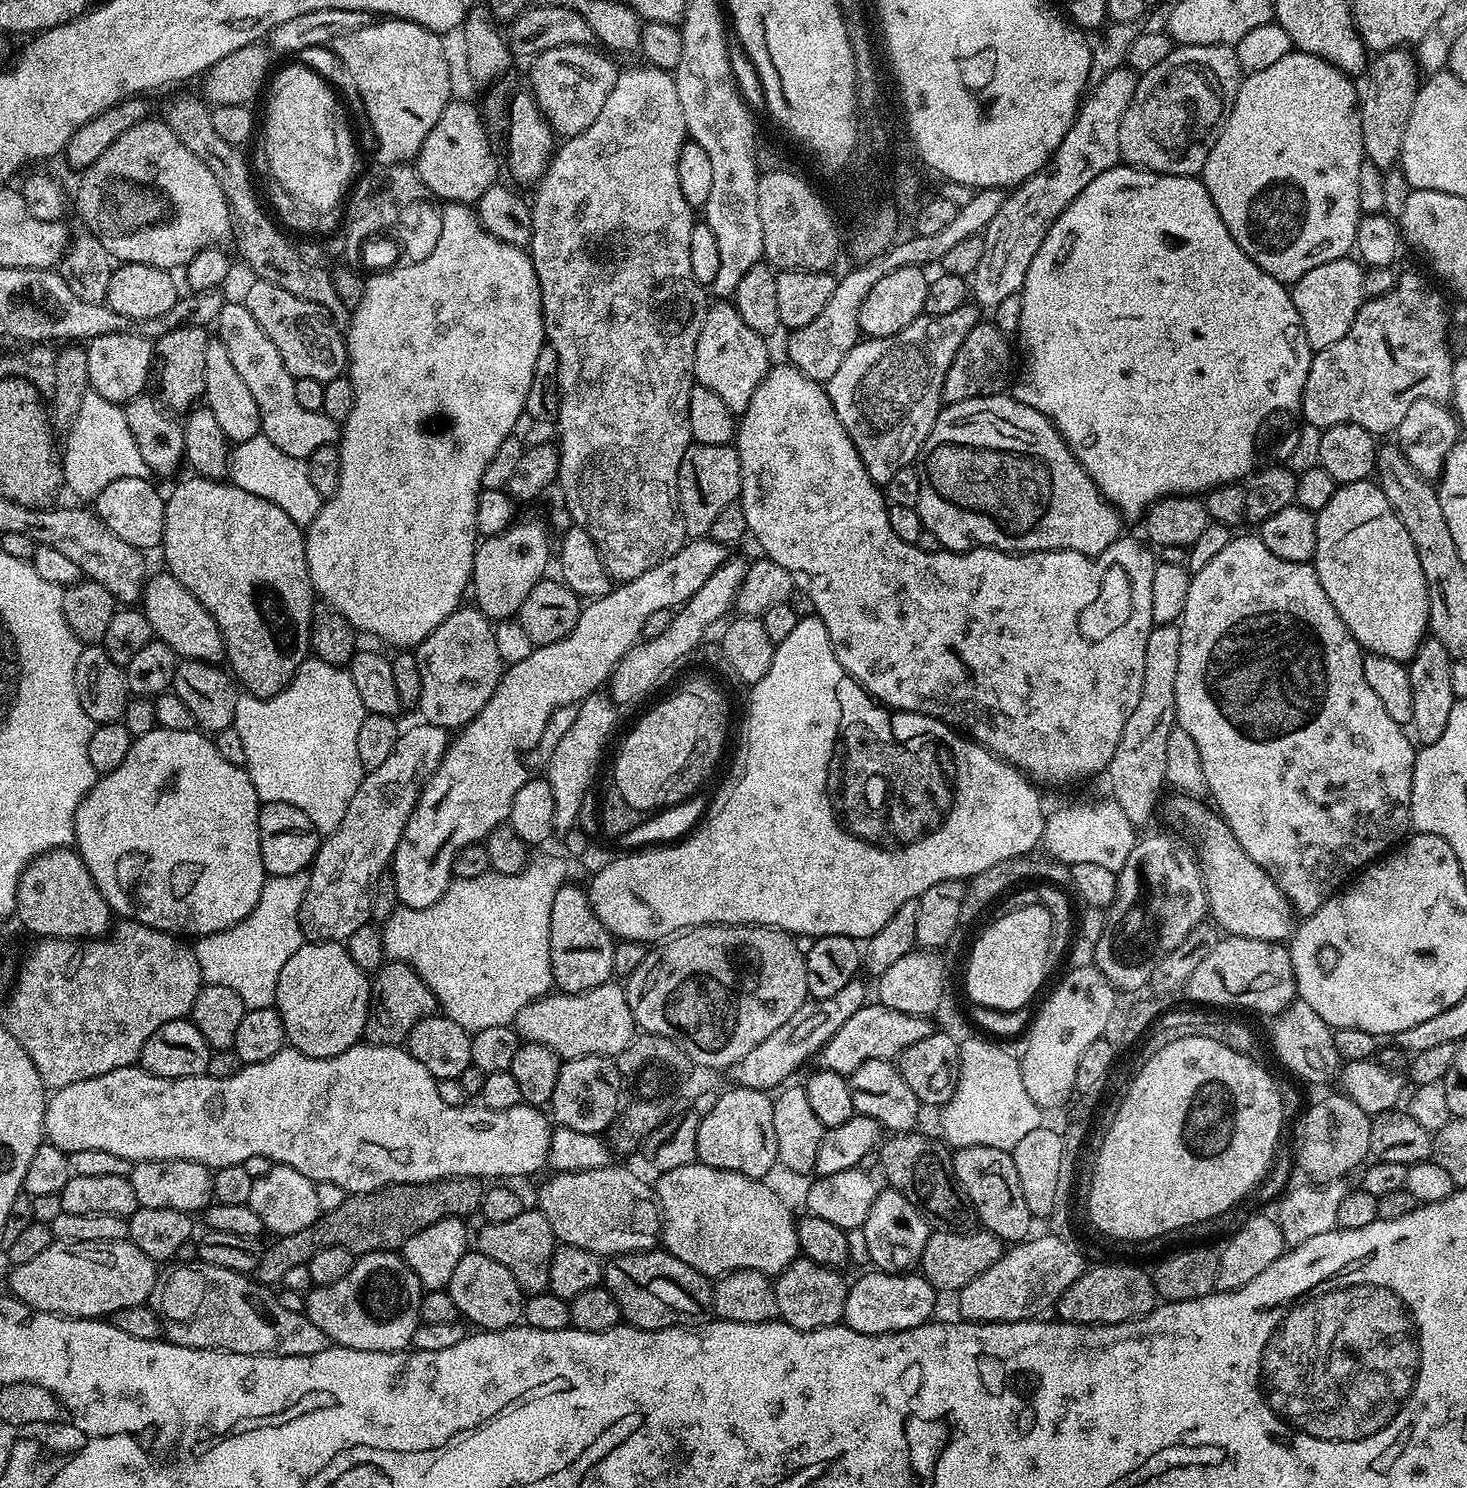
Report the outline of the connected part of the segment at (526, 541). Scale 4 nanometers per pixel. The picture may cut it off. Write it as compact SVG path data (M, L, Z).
M522 520L513 522L502 534L481 539L476 545L470 592L476 595L475 607L493 622L513 619L526 594L547 573L544 571L548 568L548 532L540 520Z

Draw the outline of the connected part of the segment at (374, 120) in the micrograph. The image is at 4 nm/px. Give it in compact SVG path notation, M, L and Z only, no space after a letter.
M395 18L381 19L362 30L354 30L332 40L331 50L344 64L351 86L356 87L364 99L364 112L368 115L366 120L376 135L381 161L389 164L415 161L422 142L426 142L426 134L434 130L438 114L442 114L453 95L452 76L448 73L448 56L444 53L444 44L440 40L443 39L437 33L421 24Z

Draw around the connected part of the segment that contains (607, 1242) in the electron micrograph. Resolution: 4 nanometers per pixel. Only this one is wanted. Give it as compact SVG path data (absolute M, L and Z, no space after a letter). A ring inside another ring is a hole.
M614 1167L582 1169L580 1172L557 1171L541 1186L535 1207L544 1215L546 1222L550 1222L559 1243L590 1250L601 1258L611 1258L625 1252L651 1252L657 1247L662 1236L662 1221L653 1185L647 1184L638 1173L628 1168Z

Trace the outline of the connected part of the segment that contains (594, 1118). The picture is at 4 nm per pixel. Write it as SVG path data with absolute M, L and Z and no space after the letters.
M583 1056L564 1060L558 1070L558 1083L555 1084L552 1095L551 1119L559 1127L581 1131L582 1134L607 1133L622 1108L620 1083L620 1072L607 1056Z

